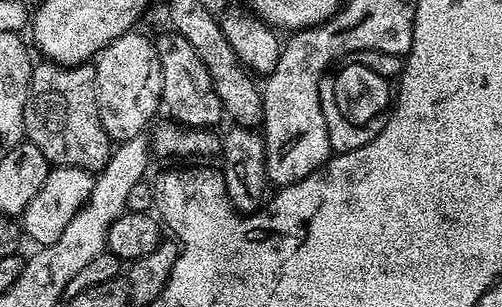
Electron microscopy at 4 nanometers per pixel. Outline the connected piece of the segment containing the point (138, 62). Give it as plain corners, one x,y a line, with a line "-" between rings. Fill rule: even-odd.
130,29
123,35
116,35
113,42
105,44
93,60
101,125
113,141
142,136
146,127
152,126
151,118
161,111
161,61
154,42
137,32

